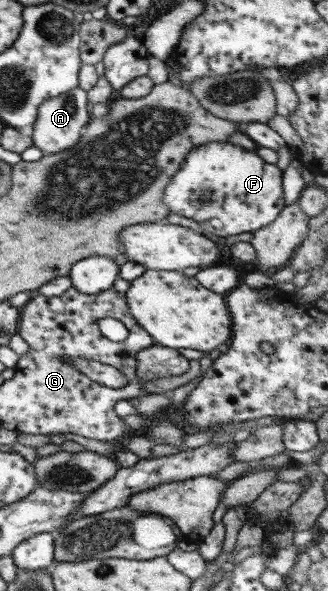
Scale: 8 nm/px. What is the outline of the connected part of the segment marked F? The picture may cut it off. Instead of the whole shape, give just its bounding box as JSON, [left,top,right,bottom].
[164,142,285,238]

